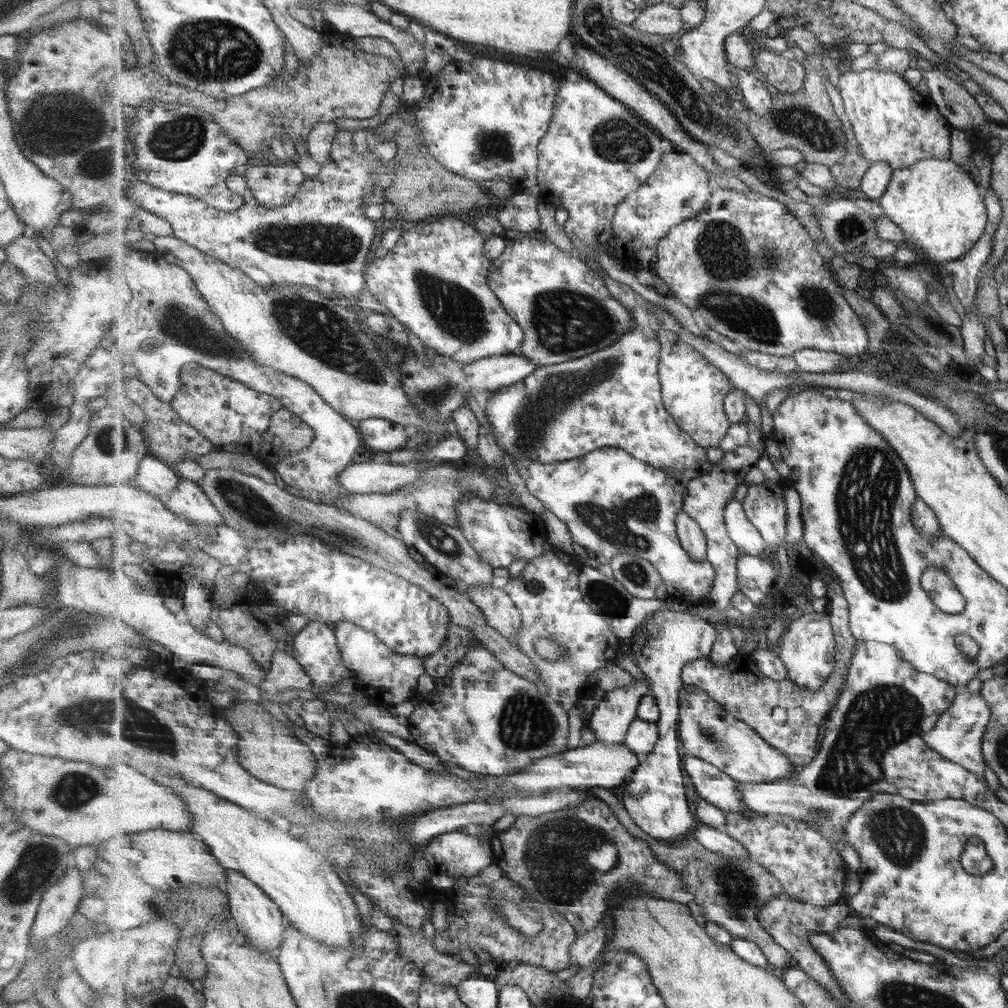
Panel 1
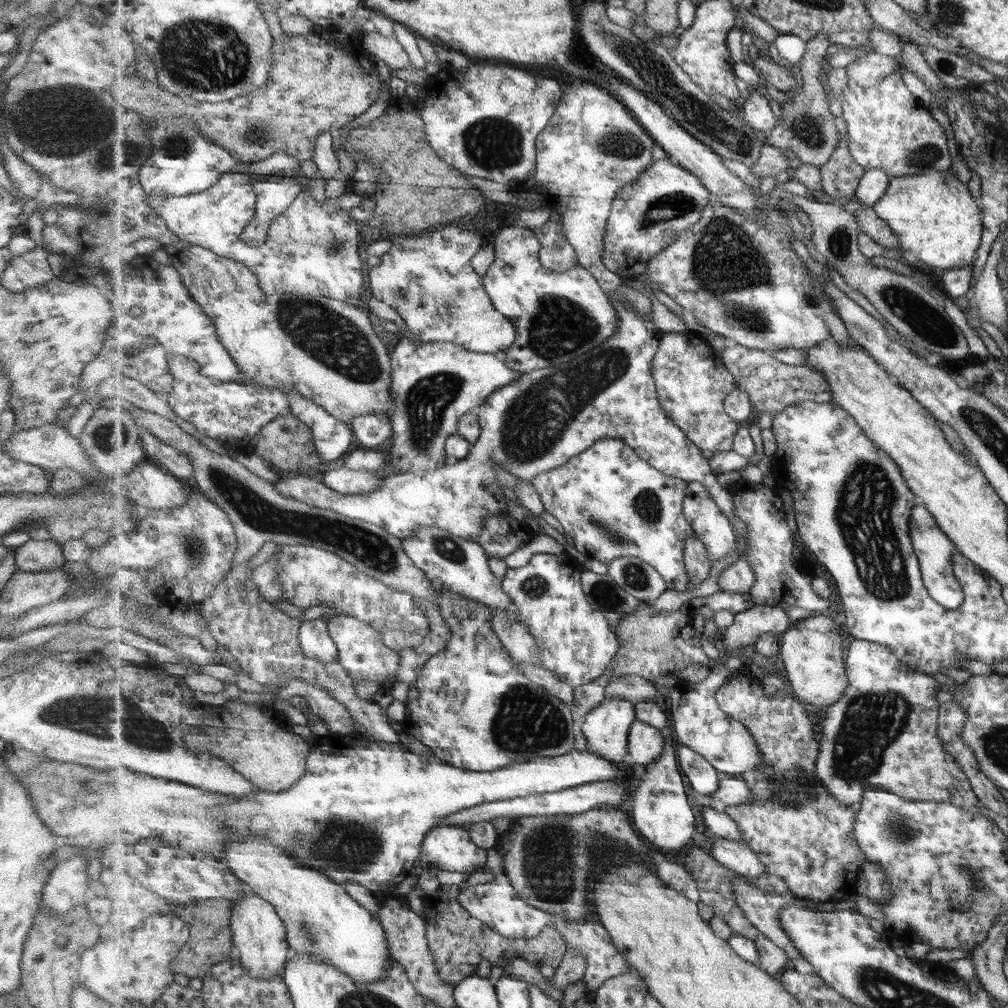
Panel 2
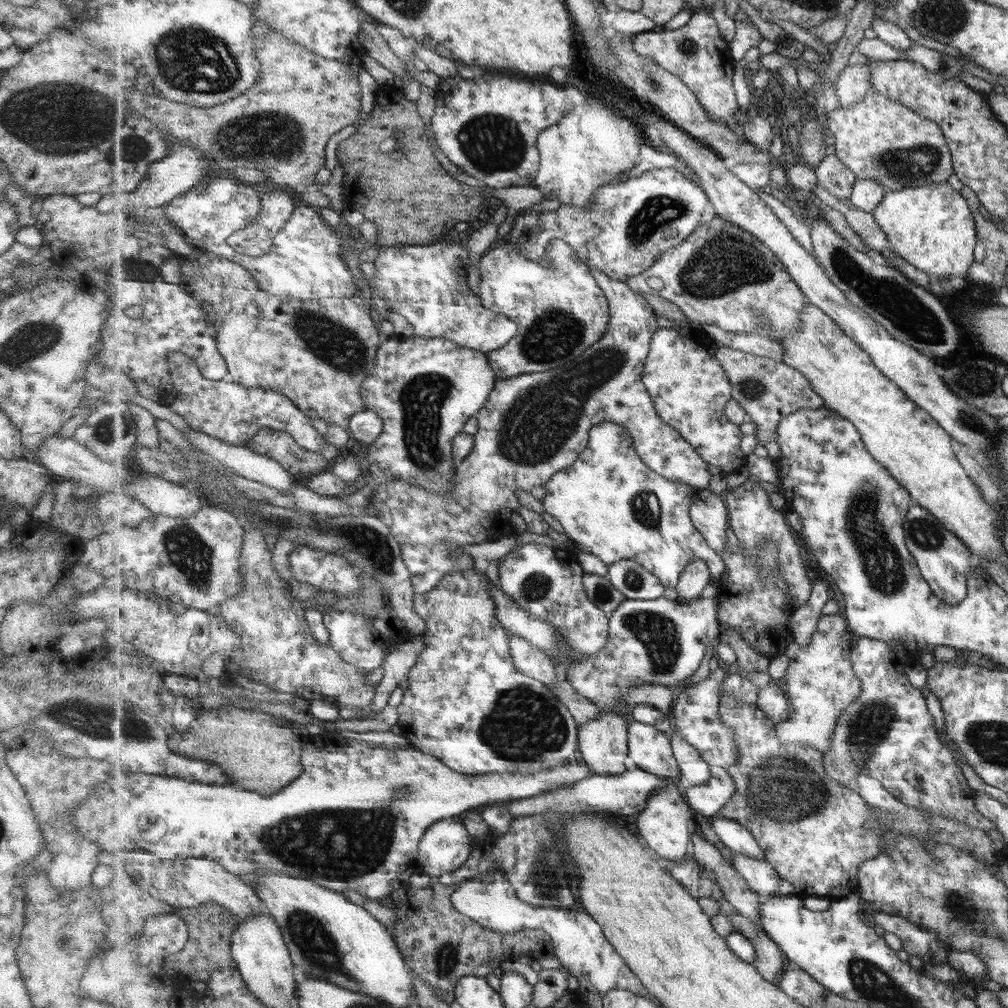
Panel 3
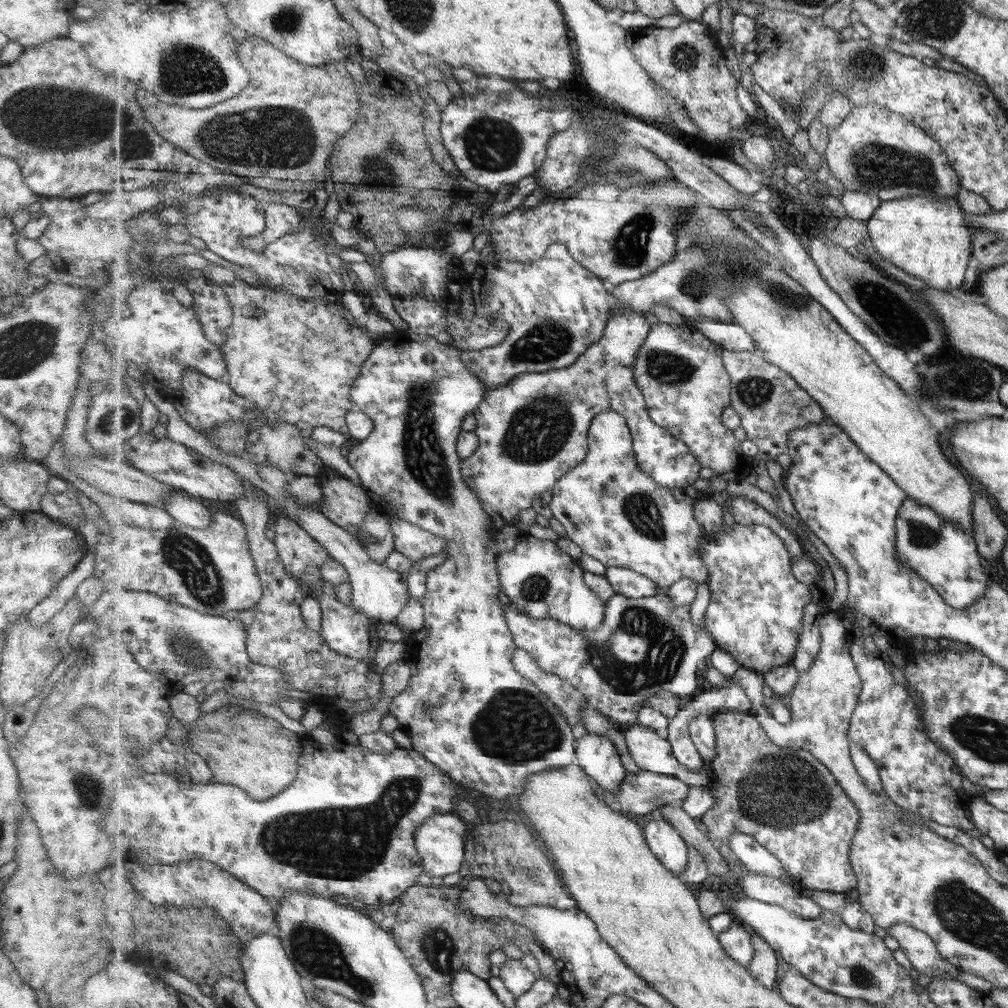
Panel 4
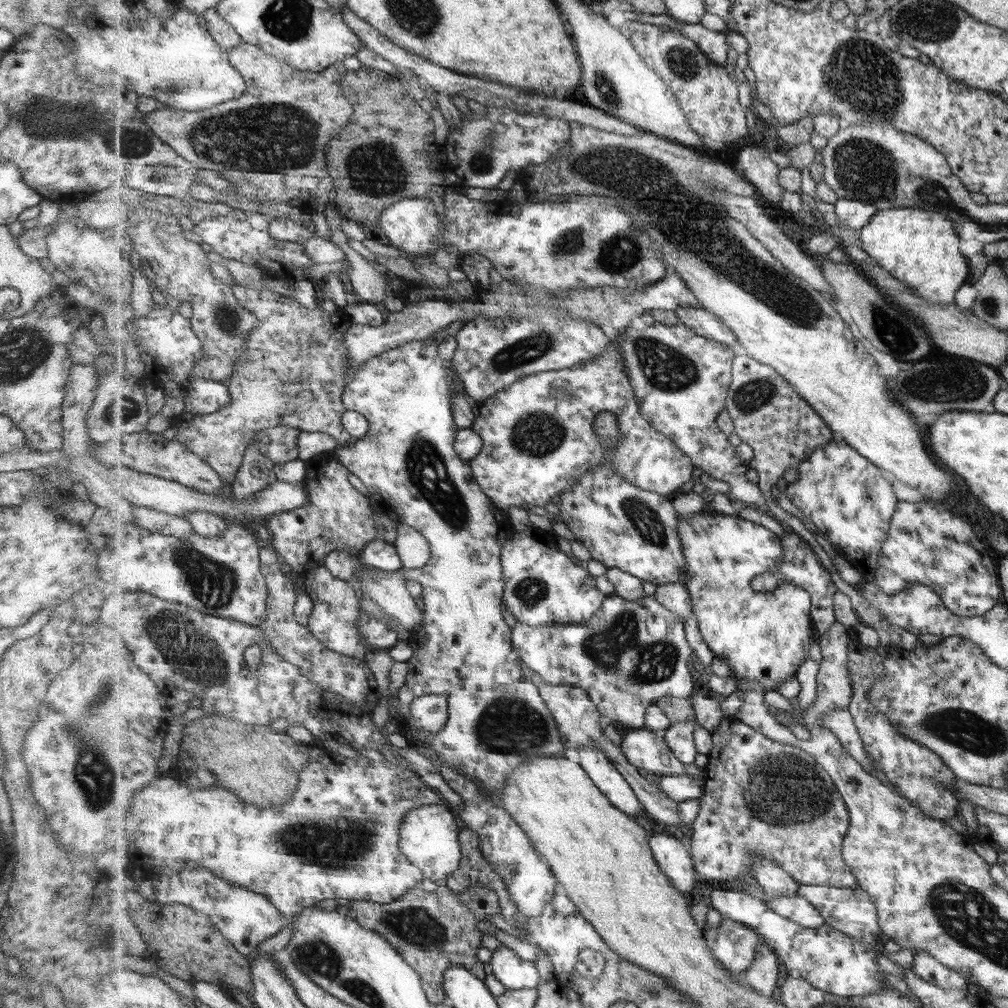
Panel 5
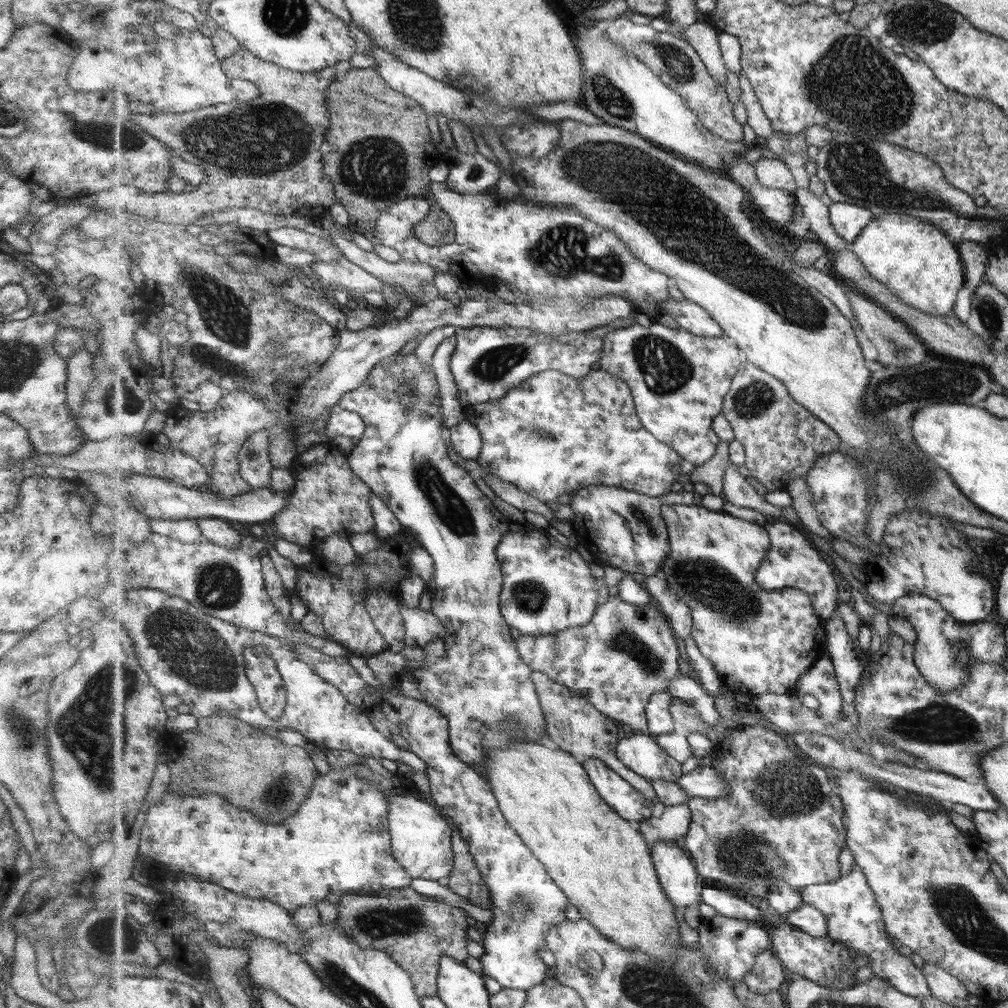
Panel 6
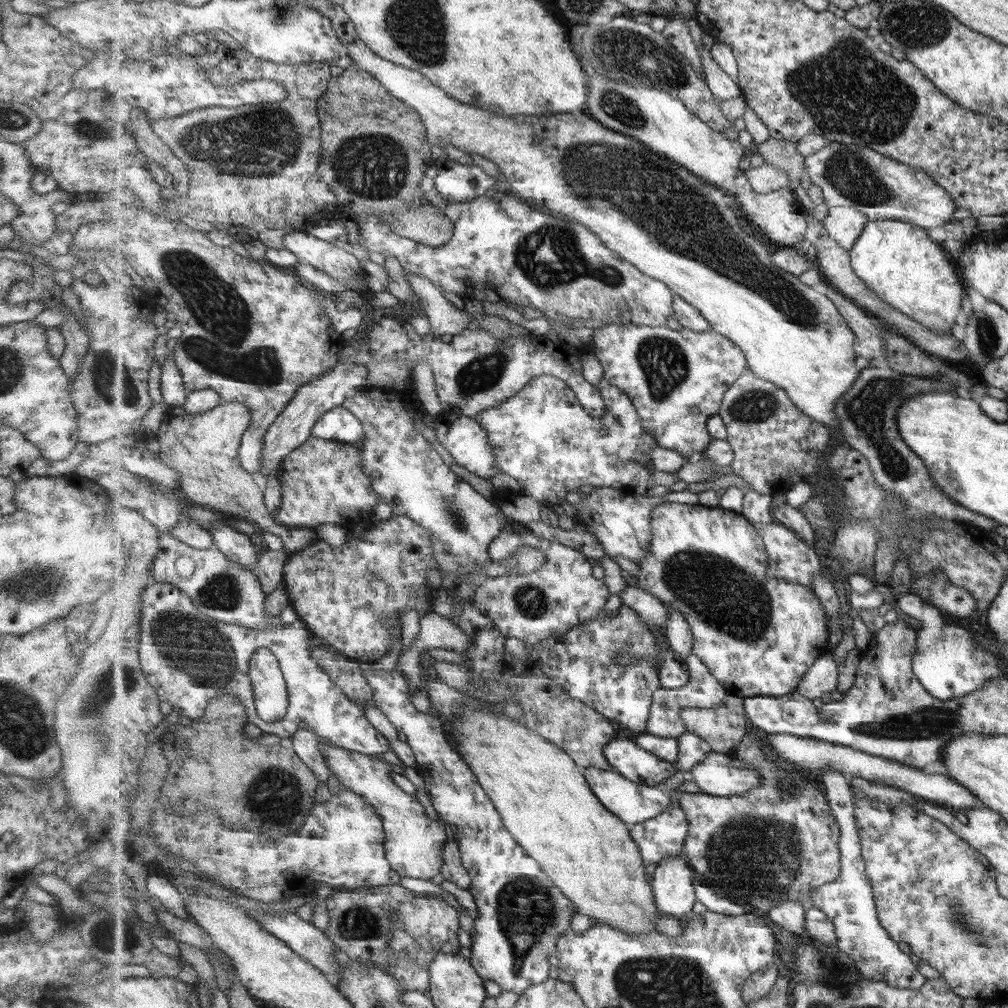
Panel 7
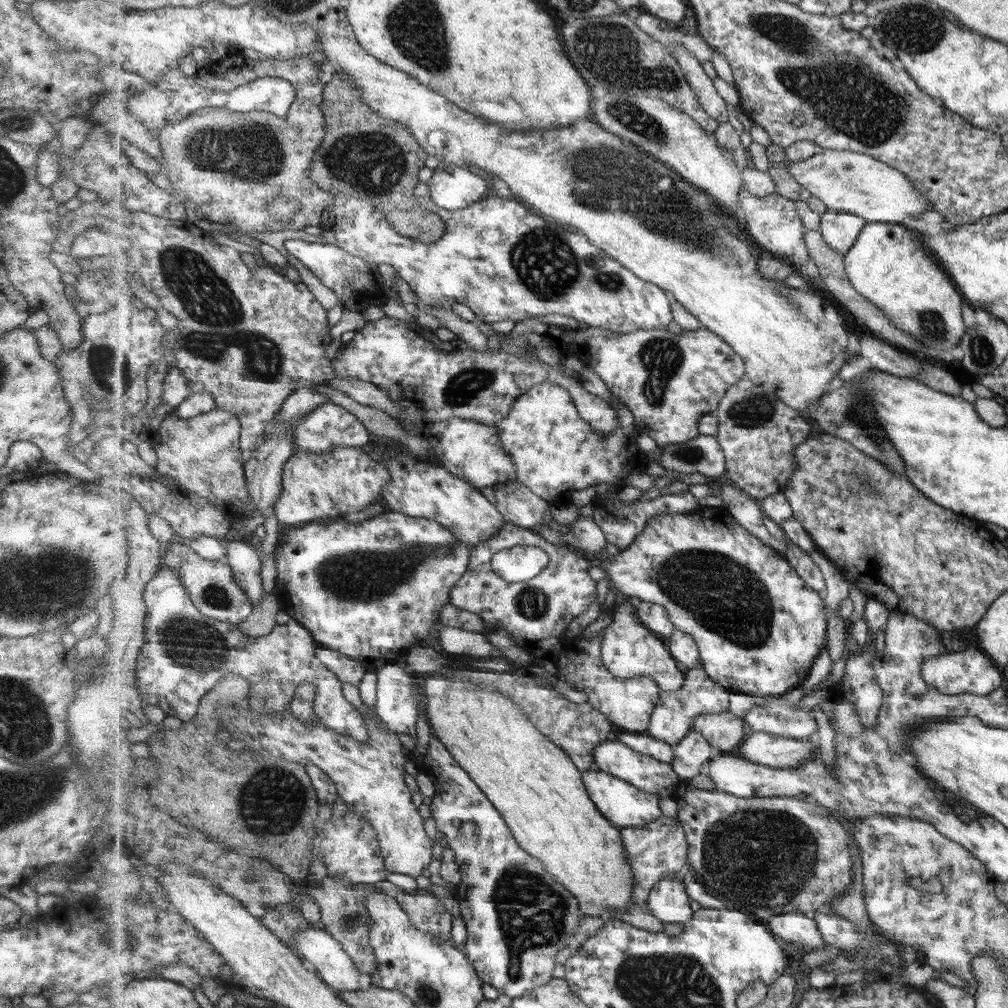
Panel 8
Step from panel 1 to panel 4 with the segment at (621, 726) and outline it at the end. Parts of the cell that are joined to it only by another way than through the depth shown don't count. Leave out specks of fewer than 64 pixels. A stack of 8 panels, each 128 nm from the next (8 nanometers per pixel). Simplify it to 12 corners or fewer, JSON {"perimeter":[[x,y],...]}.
{"perimeter":[[611,739],[577,740],[578,764],[605,791],[629,774]]}

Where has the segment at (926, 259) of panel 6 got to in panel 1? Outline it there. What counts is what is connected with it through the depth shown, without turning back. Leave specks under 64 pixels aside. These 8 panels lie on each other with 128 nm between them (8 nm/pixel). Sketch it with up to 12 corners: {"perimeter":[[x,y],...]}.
{"perimeter":[[873,162],[860,189],[937,264],[989,224],[967,166]]}

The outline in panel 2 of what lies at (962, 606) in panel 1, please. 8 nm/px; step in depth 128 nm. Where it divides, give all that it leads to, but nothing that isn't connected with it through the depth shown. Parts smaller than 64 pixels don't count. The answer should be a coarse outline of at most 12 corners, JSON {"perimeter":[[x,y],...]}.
{"perimeter":[[922,503],[910,535],[922,579],[945,608],[966,596],[953,566],[958,548]]}

